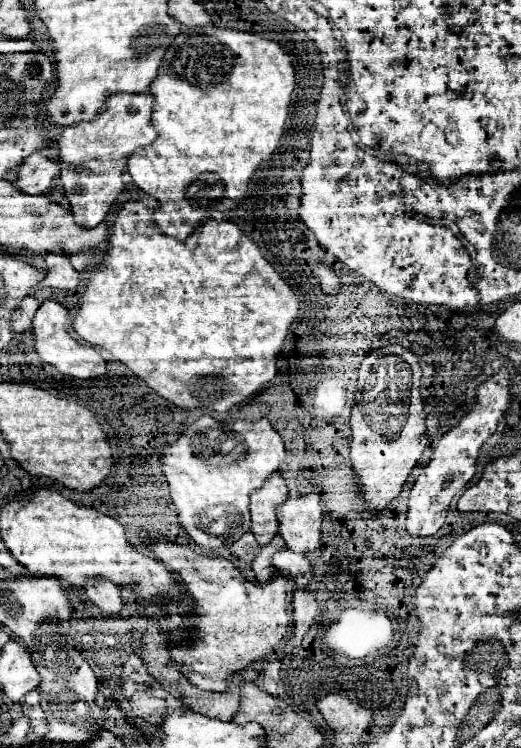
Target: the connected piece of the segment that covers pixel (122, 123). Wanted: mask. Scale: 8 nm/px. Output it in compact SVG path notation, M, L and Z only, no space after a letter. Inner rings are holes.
M150 93L142 95L110 95L106 99L104 109L86 123L64 127L58 143L60 143L60 161L62 161L62 185L70 203L70 209L74 213L74 221L80 227L96 227L104 221L104 217L110 213L118 193L122 189L114 189L114 185L122 183L120 173L126 171L126 159L134 149L148 147L156 139L154 125L150 123L152 113L152 101L154 97ZM68 165L82 165L86 171L72 173ZM112 187L112 189L104 189ZM78 193L78 195L72 195Z

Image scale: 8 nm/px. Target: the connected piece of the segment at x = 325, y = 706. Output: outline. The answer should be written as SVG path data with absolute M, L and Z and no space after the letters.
M334 693L322 697L318 701L318 709L334 731L368 731L372 723L372 709L366 709L358 703L348 701L348 697Z

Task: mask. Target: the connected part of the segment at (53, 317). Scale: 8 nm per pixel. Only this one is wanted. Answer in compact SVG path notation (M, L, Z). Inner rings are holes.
M44 301L40 309L36 311L36 317L32 321L32 331L36 337L36 351L40 353L44 363L54 365L60 373L76 377L76 379L92 379L102 375L100 351L90 345L82 345L80 341L72 337L72 317L68 315L68 309L64 309L62 303Z

